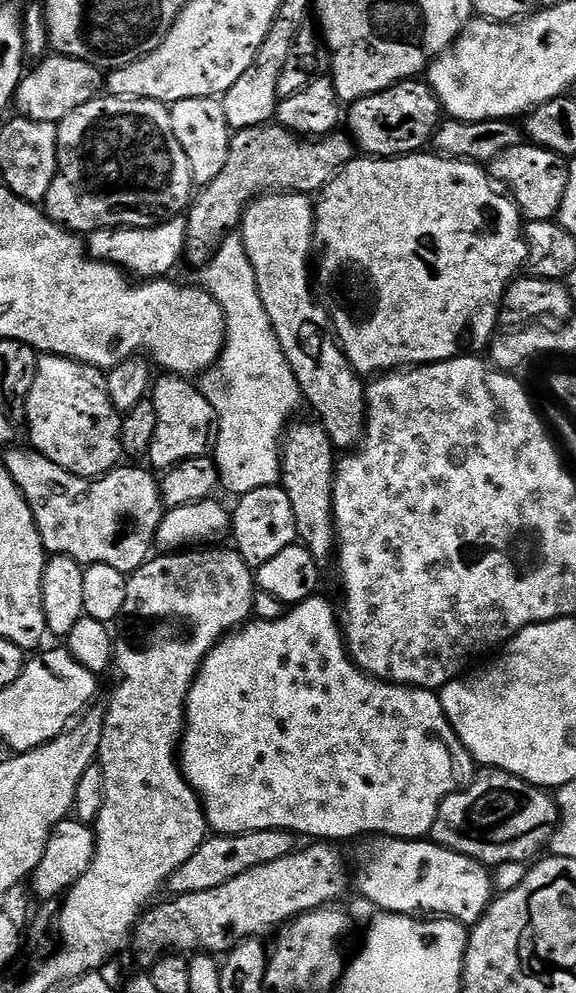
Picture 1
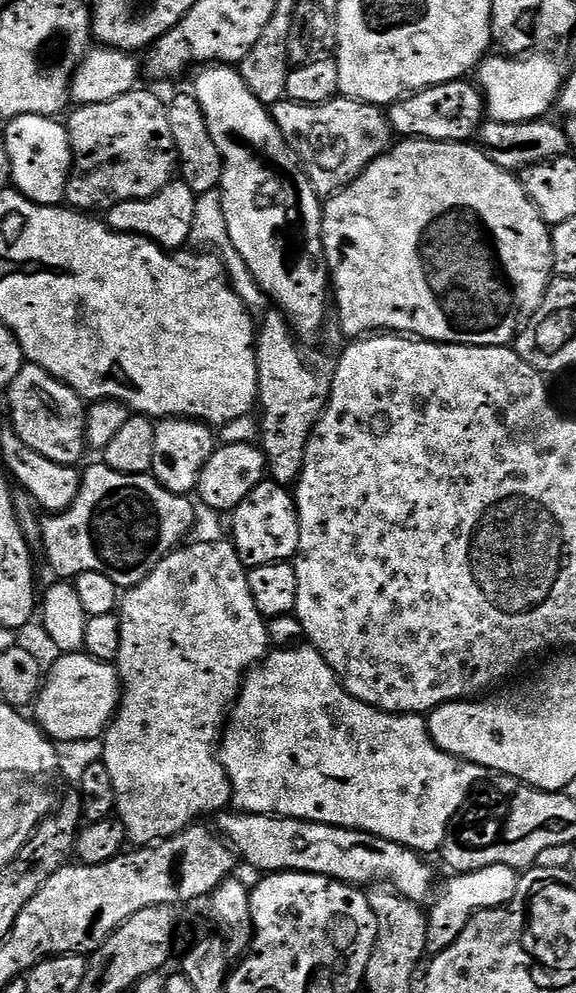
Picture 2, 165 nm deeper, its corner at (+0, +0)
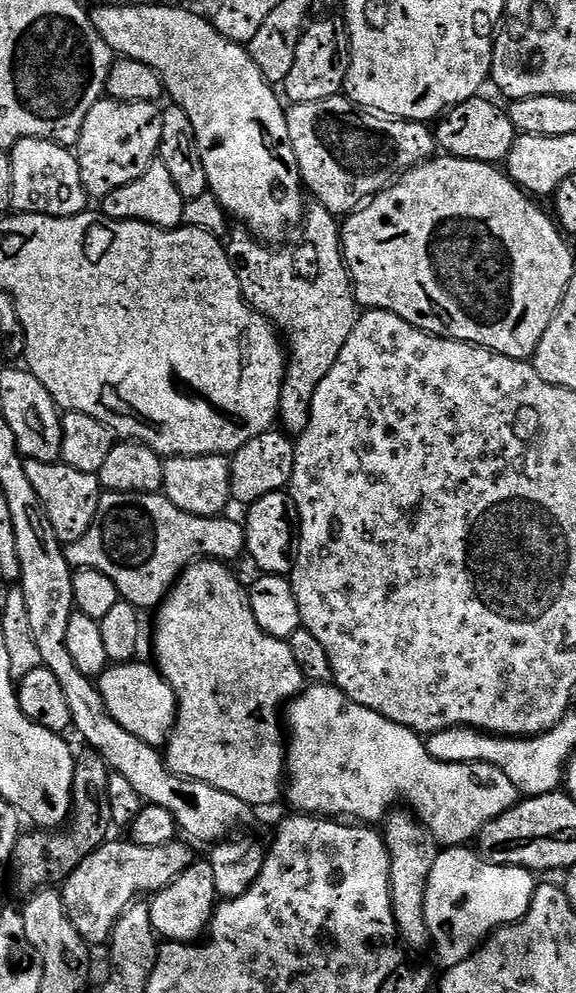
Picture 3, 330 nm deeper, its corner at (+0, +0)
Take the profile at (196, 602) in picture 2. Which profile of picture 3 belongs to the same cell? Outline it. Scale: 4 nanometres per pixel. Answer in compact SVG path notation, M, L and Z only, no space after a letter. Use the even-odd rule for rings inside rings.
M197 560L188 565L180 573L172 589L163 604L155 609L156 616L156 660L158 669L164 681L174 690L176 695L176 722L172 725L172 731L168 733L166 741L166 763L168 769L176 776L187 776L190 780L201 780L218 790L226 790L226 794L234 794L242 802L259 806L259 804L272 804L276 799L281 799L282 789L286 784L286 748L282 743L280 728L276 725L276 711L283 709L293 698L300 695L306 686L302 670L298 670L298 662L294 662L294 650L290 650L288 641L279 640L268 636L254 622L254 614L248 605L248 593L245 585L236 581L236 576L231 572L227 563L218 560Z

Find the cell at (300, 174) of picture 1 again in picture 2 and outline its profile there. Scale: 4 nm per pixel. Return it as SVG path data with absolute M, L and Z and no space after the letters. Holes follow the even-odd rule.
M285 98L271 109L271 113L285 140L294 142L294 151L302 161L303 175L321 198L335 196L347 184L354 183L394 144L392 124L385 109L360 100L337 98L325 104L295 104Z

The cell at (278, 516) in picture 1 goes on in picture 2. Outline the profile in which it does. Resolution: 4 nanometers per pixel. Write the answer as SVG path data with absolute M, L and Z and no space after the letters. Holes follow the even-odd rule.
M270 478L265 479L236 507L230 520L230 540L236 545L245 568L251 570L267 564L282 564L295 557L300 541L300 523L293 493L285 485L276 484Z

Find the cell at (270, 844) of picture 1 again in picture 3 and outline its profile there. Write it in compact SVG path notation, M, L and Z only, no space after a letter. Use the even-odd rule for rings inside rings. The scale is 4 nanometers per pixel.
M111 840L95 848L62 884L62 899L66 914L81 941L89 940L92 944L103 945L107 941L112 935L117 918L133 901L140 898L143 892L148 892L147 894L159 892L194 864L187 843L142 846Z

